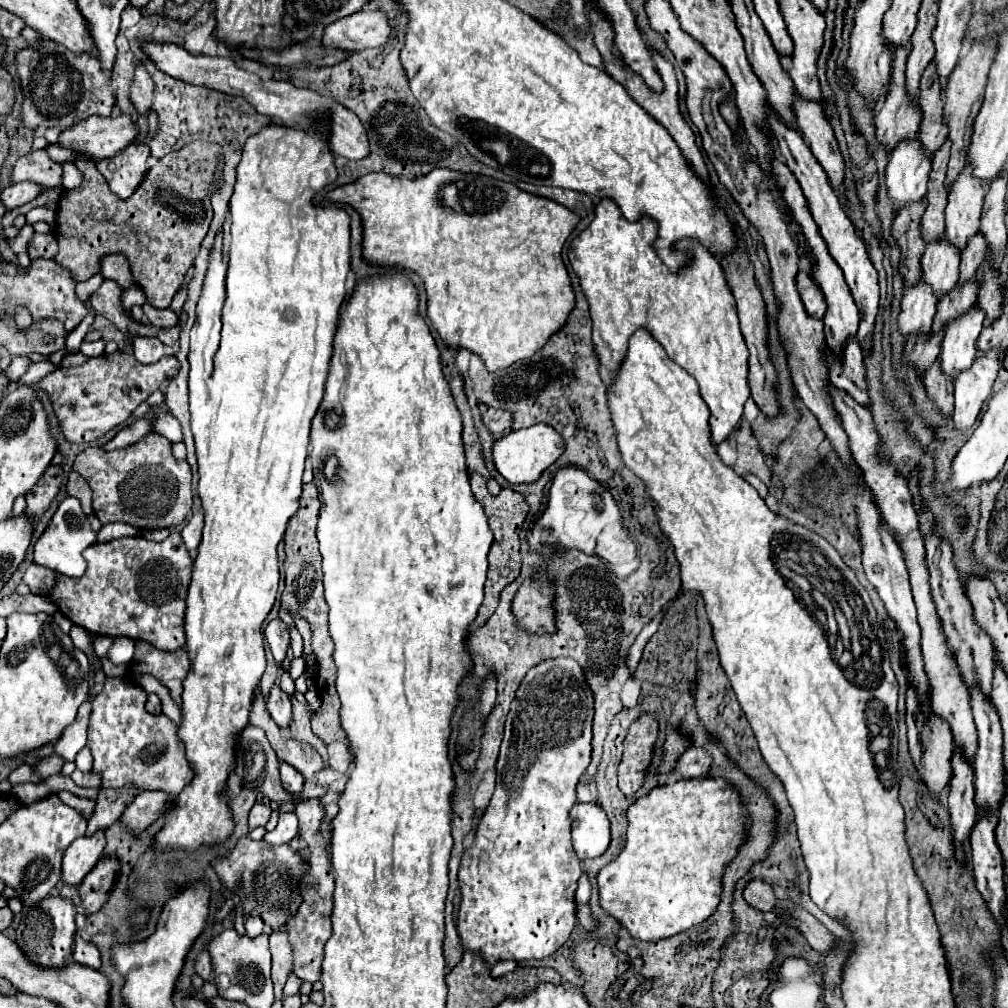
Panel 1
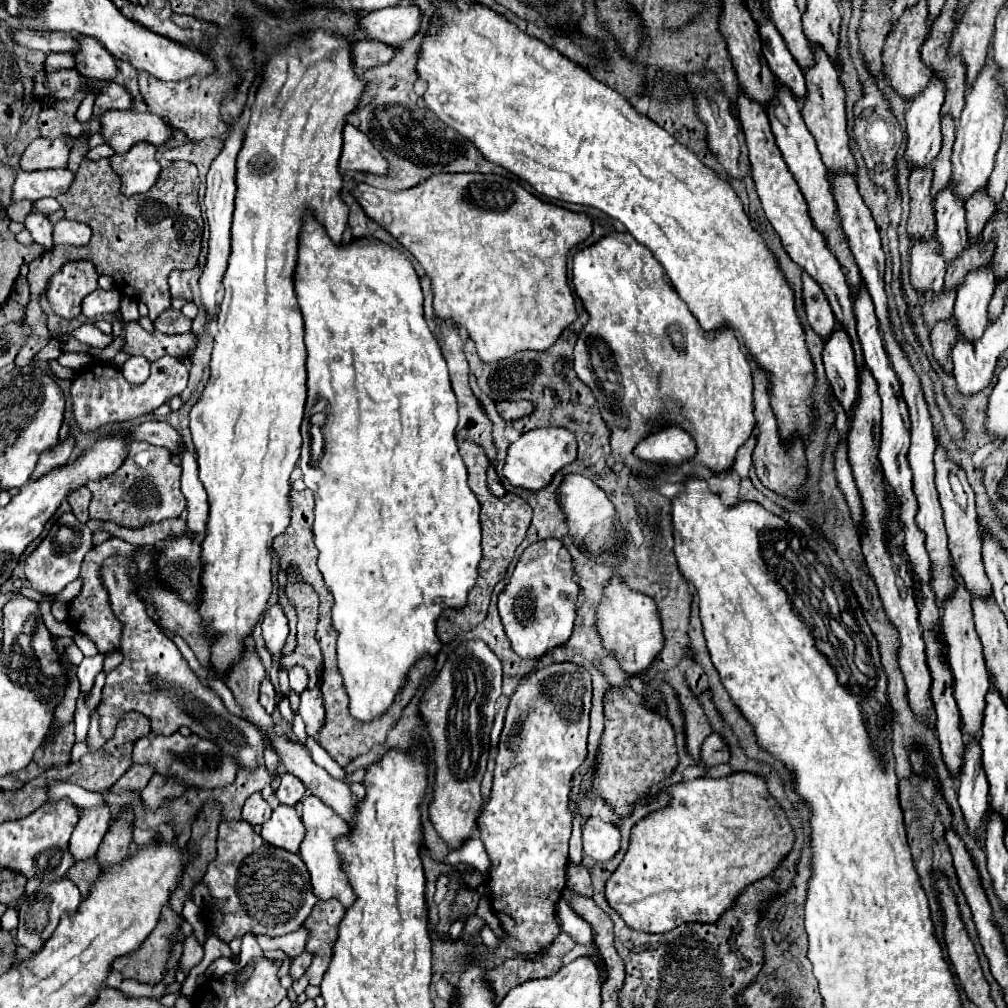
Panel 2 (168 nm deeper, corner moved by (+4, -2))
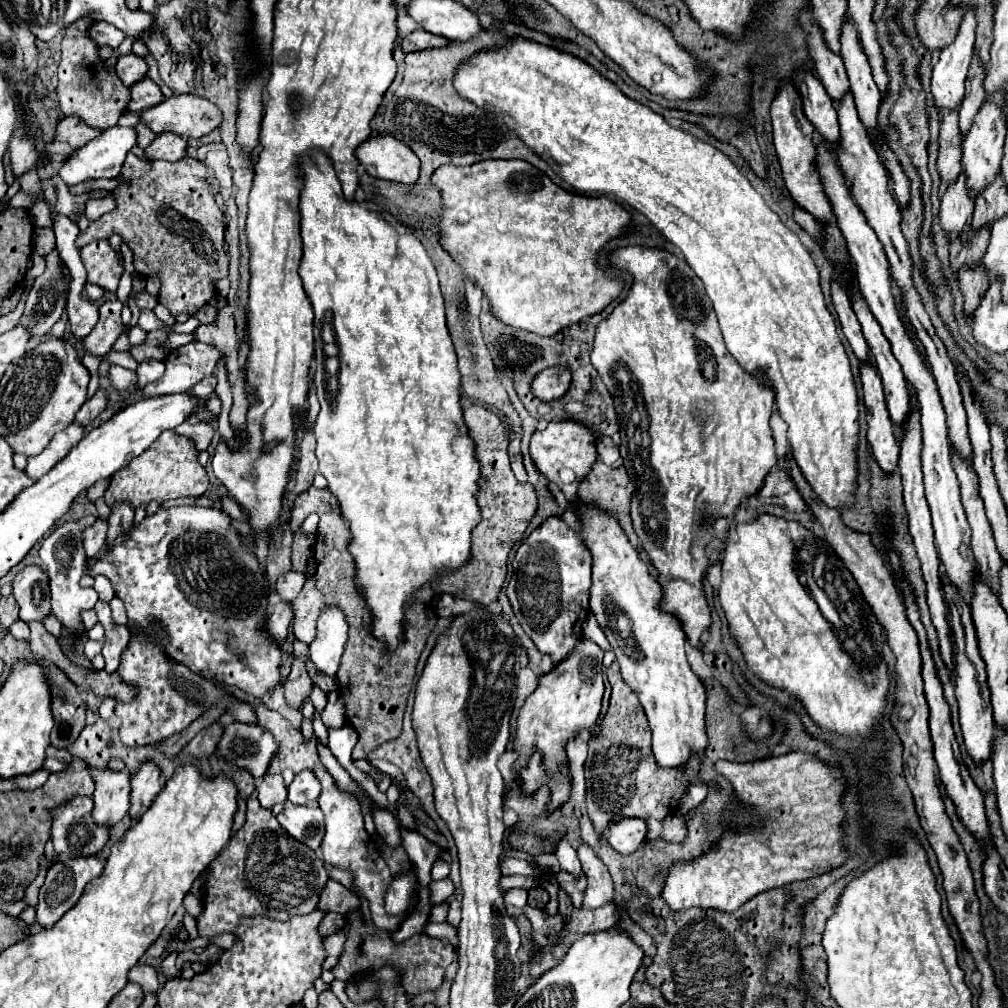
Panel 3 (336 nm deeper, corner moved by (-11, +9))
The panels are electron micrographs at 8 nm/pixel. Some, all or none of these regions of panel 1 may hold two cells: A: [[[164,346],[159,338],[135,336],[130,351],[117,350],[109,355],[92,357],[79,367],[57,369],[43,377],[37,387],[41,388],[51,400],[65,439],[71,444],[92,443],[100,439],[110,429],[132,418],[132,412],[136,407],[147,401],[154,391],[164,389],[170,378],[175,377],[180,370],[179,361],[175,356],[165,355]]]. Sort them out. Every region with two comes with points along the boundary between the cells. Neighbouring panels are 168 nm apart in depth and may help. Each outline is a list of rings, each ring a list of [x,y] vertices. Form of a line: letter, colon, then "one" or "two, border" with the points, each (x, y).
A: two, border (130, 351), (142, 364), (155, 363), (165, 355)

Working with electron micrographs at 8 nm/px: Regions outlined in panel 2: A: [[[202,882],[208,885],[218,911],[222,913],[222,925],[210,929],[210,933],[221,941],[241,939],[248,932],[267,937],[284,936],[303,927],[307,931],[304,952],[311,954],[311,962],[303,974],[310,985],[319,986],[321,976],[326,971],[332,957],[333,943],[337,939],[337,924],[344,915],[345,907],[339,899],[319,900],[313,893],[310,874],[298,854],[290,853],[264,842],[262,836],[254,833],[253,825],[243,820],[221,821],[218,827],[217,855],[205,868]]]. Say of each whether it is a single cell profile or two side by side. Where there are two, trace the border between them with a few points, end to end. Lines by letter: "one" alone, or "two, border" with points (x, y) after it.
A: two, border (319, 900), (313, 906), (301, 926)

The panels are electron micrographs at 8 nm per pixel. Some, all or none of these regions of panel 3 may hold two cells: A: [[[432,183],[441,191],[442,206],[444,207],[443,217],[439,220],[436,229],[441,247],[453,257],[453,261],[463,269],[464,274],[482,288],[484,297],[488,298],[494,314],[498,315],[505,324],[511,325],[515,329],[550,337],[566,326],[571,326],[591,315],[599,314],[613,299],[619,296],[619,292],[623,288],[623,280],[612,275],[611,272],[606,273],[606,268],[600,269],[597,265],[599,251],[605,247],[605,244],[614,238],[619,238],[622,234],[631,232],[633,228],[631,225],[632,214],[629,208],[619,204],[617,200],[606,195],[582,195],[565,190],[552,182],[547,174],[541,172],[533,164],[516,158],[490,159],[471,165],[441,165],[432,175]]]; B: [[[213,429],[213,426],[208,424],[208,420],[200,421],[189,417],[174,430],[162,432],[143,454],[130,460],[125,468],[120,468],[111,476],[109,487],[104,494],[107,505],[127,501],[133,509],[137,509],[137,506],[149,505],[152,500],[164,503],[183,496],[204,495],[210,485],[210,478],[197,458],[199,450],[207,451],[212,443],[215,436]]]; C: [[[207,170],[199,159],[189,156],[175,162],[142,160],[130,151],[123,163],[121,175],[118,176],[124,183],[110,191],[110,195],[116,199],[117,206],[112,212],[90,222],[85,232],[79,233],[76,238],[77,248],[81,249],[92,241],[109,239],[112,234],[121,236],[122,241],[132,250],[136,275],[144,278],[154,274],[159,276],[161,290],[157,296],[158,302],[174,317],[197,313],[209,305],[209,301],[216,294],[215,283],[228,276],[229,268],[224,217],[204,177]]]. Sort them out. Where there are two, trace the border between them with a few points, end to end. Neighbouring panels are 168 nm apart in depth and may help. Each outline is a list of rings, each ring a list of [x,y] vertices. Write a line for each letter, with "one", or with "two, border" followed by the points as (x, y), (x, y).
A: one
B: two, border (173, 430), (186, 435), (194, 443), (198, 451)
C: one

